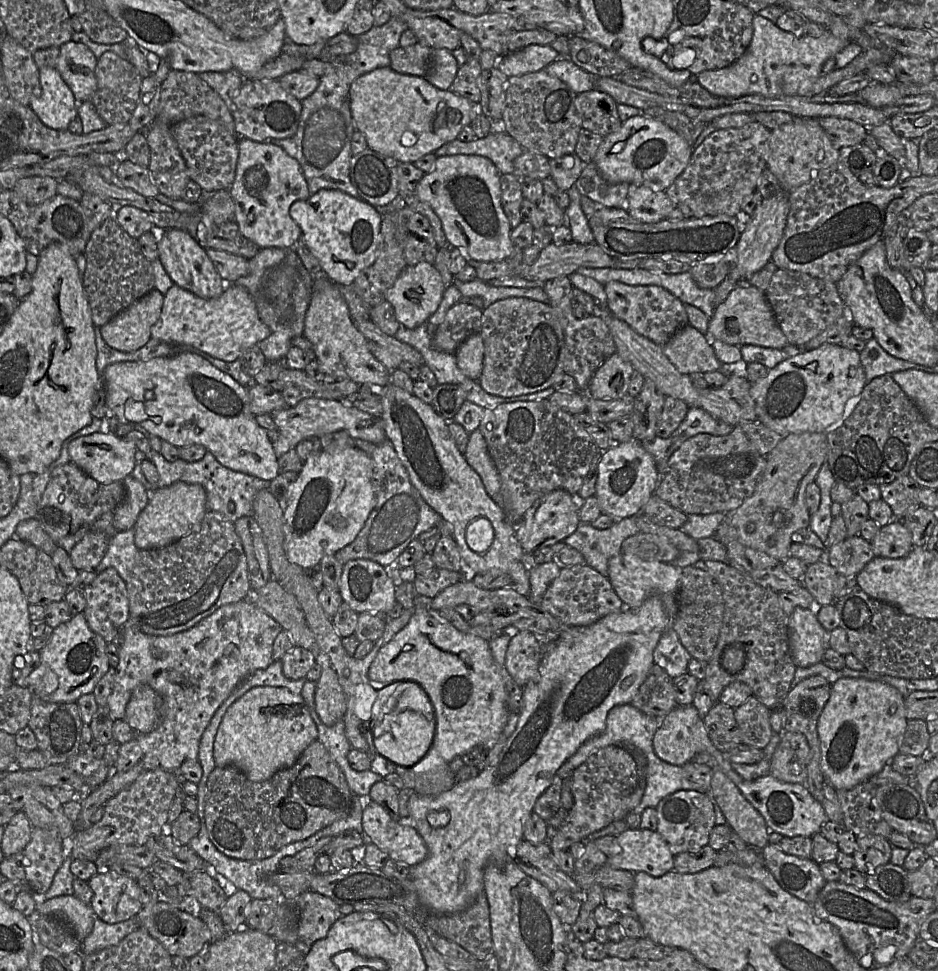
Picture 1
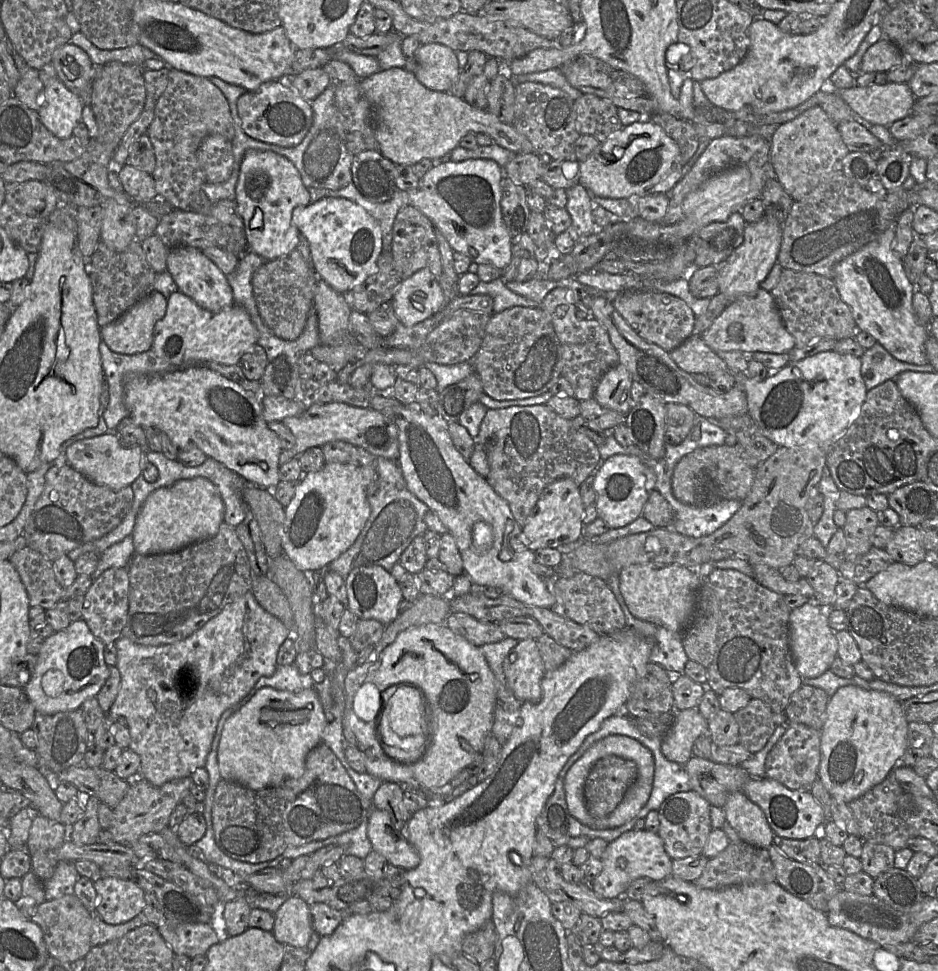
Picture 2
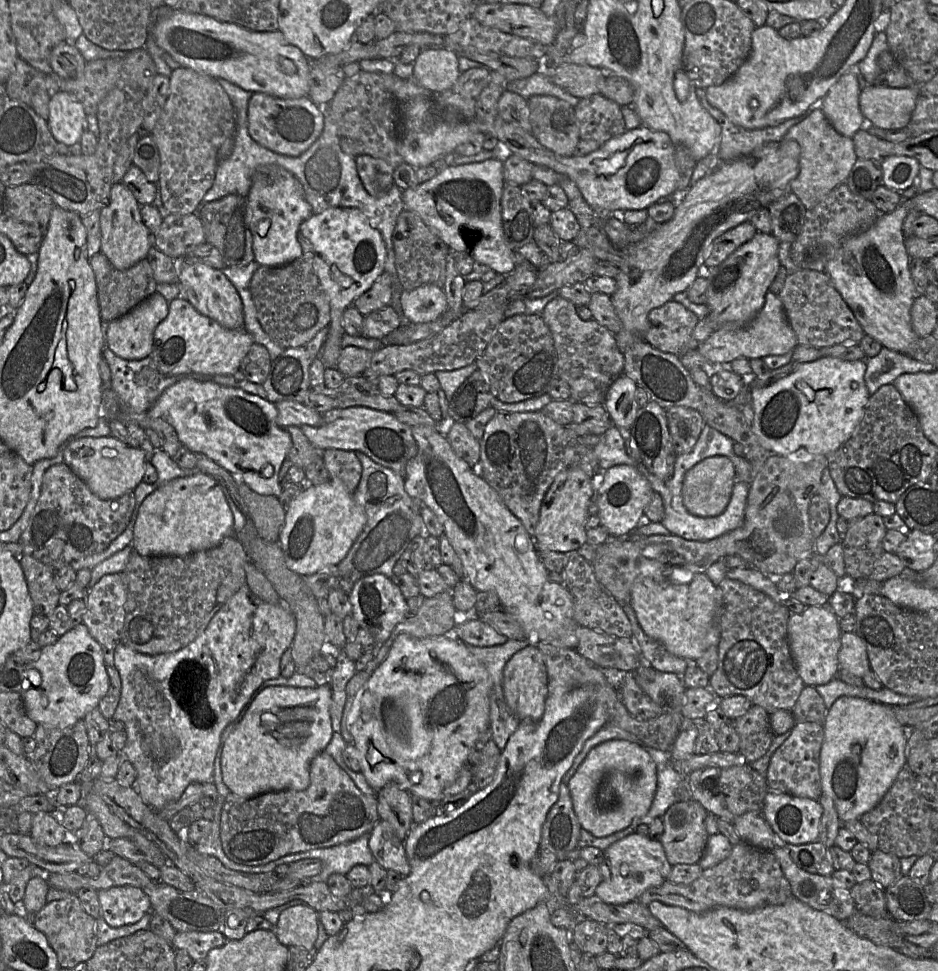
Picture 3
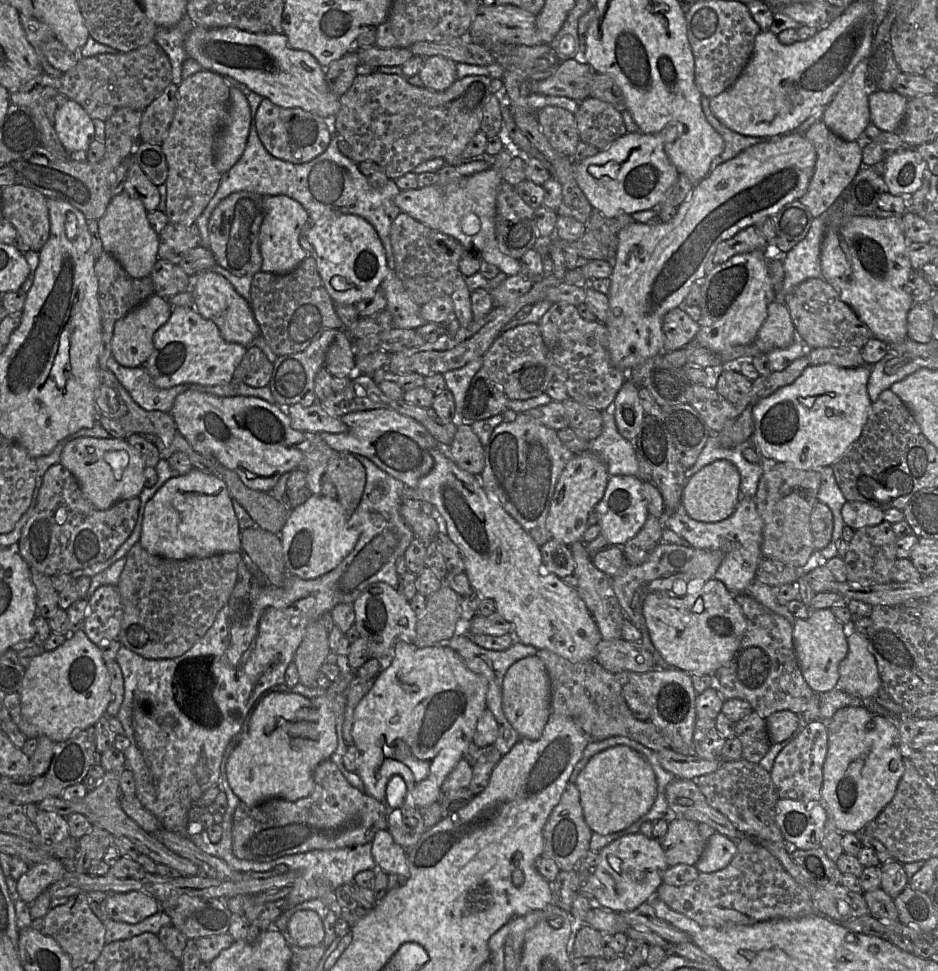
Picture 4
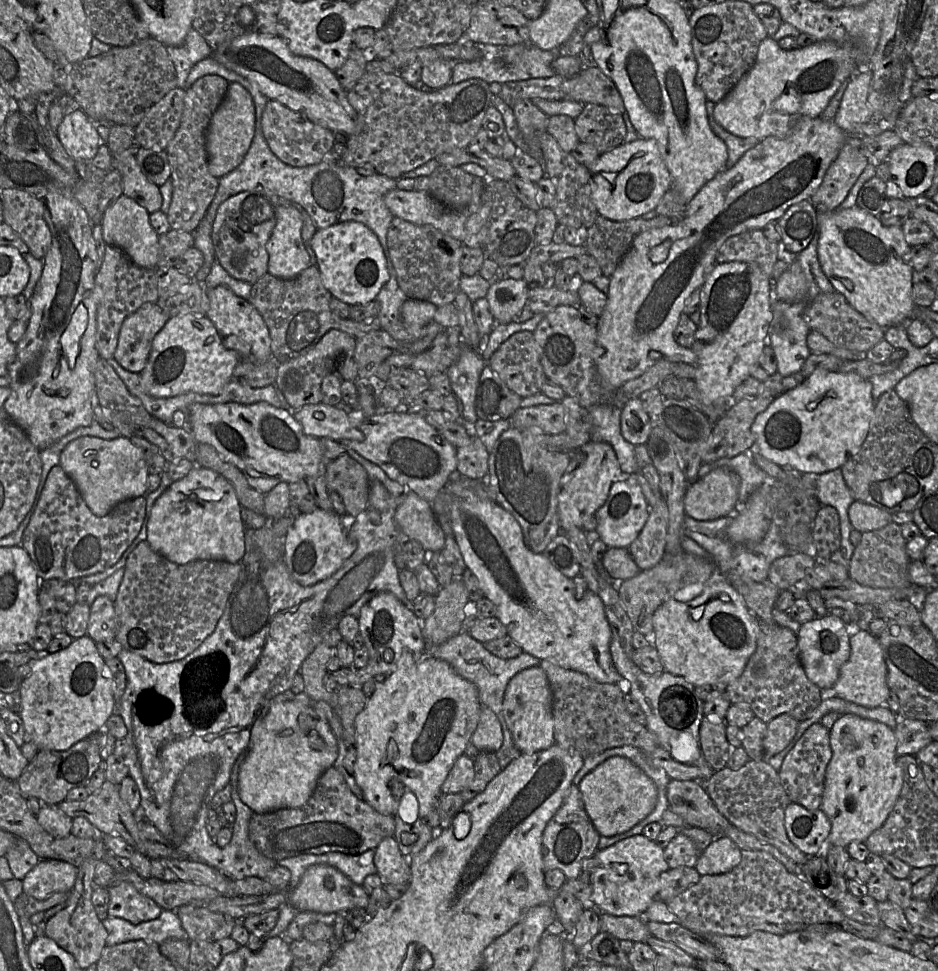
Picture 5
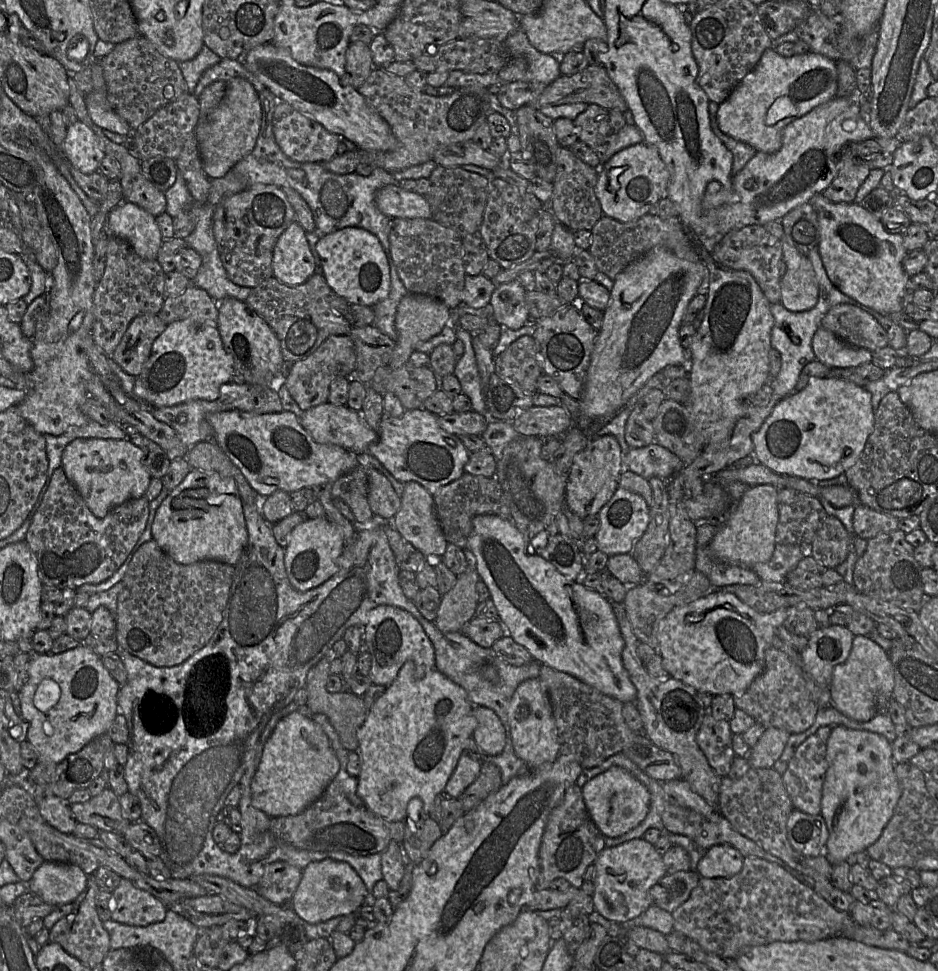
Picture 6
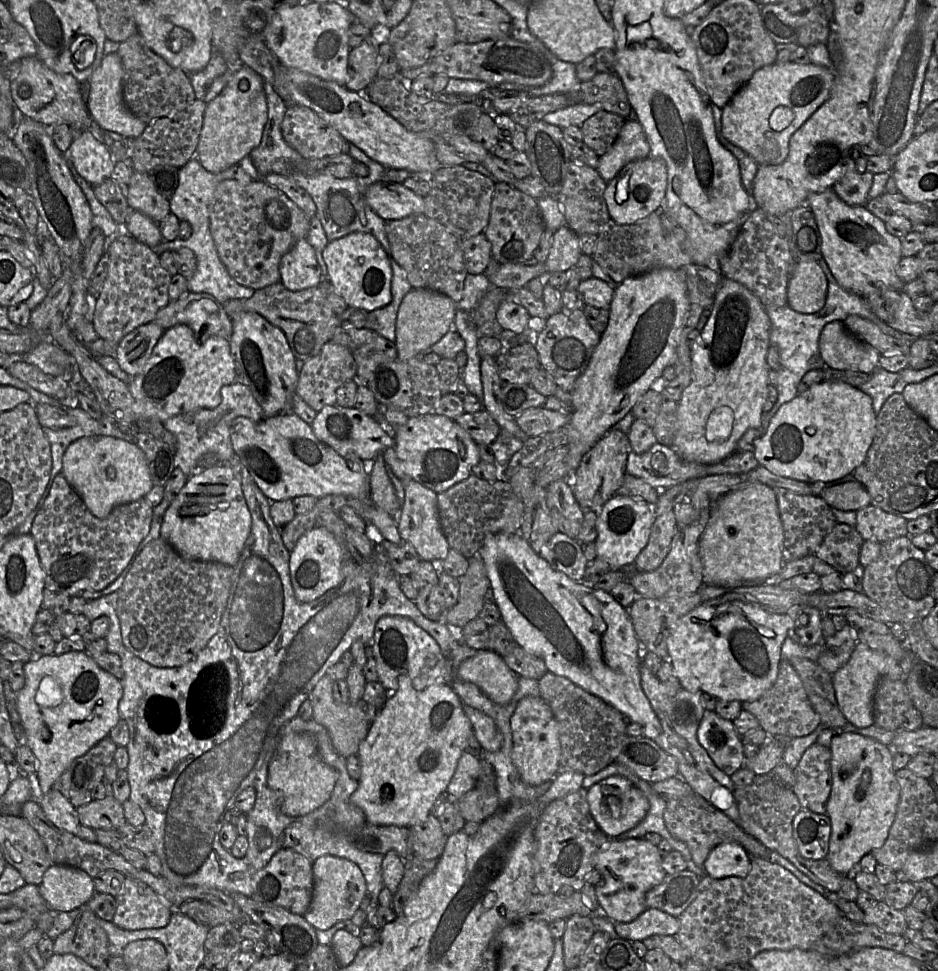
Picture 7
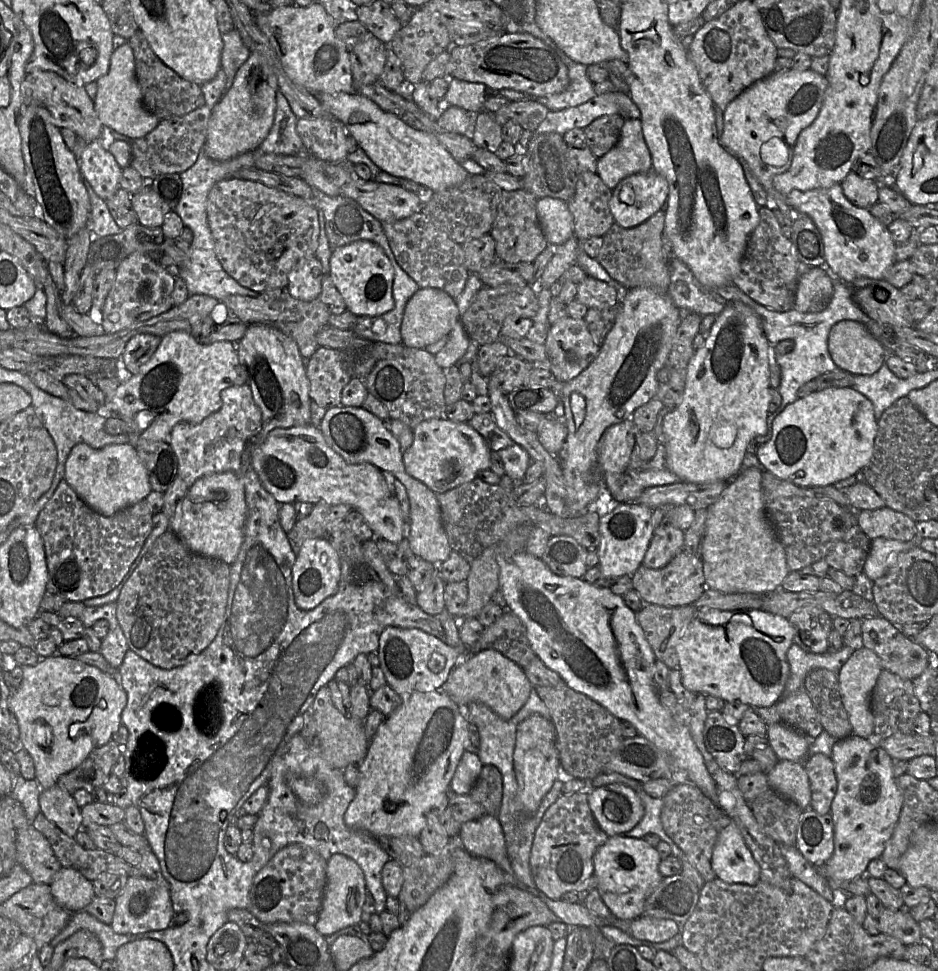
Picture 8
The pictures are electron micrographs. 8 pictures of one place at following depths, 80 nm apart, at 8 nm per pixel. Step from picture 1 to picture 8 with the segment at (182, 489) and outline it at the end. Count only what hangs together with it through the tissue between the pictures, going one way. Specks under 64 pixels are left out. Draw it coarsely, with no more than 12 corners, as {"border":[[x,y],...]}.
{"border":[[229,471],[197,479],[169,530],[231,565],[244,539],[244,485]]}

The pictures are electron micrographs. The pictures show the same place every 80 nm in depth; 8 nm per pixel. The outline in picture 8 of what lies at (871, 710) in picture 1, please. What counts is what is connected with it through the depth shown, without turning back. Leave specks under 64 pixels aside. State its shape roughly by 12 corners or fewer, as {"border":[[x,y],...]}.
{"border":[[855,734],[832,749],[832,890],[866,875],[899,819],[894,760]]}

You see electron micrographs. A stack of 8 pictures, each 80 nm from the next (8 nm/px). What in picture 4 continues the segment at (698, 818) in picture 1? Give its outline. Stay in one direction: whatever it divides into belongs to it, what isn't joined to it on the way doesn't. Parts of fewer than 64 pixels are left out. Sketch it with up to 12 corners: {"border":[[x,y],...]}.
{"border":[[669,817],[661,844],[669,866],[697,863],[699,823]]}

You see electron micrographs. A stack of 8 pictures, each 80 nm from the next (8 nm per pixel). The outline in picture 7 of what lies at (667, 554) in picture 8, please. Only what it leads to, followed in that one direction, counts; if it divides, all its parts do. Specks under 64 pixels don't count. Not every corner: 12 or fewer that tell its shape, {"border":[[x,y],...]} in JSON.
{"border":[[674,510],[655,513],[634,570],[658,568],[677,528]]}

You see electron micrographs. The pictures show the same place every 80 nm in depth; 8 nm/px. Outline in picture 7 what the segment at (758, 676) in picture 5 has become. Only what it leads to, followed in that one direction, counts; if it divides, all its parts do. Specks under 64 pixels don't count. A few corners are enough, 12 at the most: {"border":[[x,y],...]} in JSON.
{"border":[[790,661],[758,700],[742,702],[777,738],[804,737],[821,723]]}

